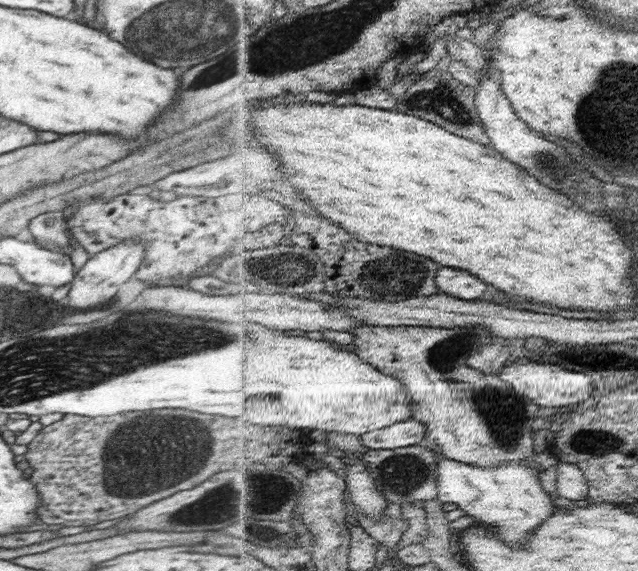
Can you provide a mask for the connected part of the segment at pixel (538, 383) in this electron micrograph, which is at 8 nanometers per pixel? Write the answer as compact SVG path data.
M520 356L519 360L506 366L500 378L506 382L521 382L523 384L523 394L531 396L537 404L541 406L569 406L578 408L582 403L589 402L589 398L593 396L595 387L592 375L584 372L575 372L569 370L566 366L559 364L545 364L536 360Z

